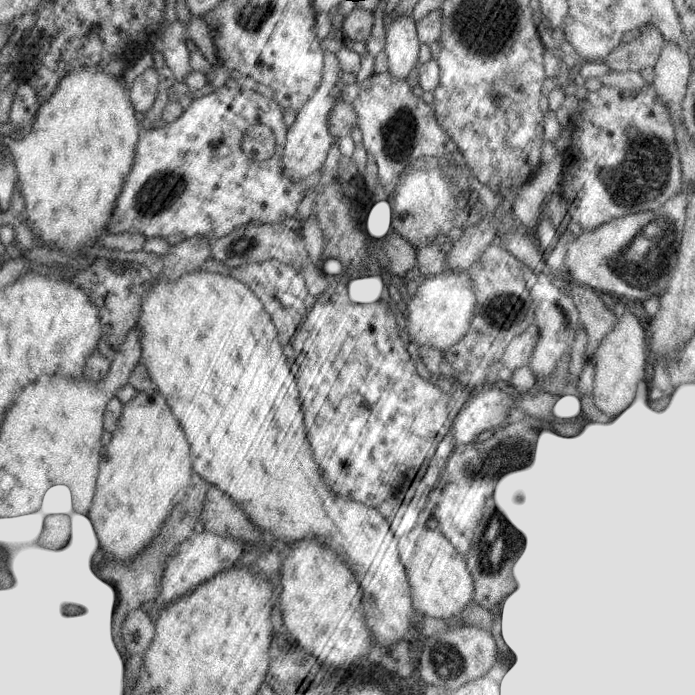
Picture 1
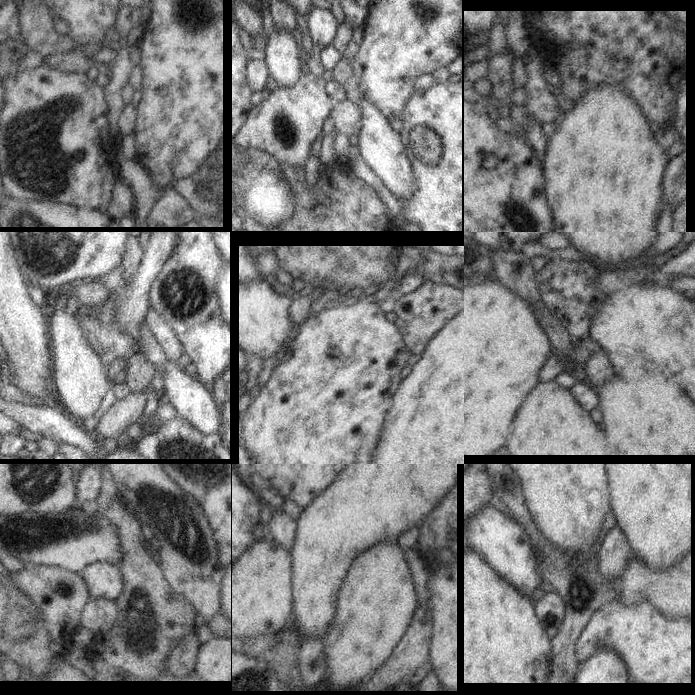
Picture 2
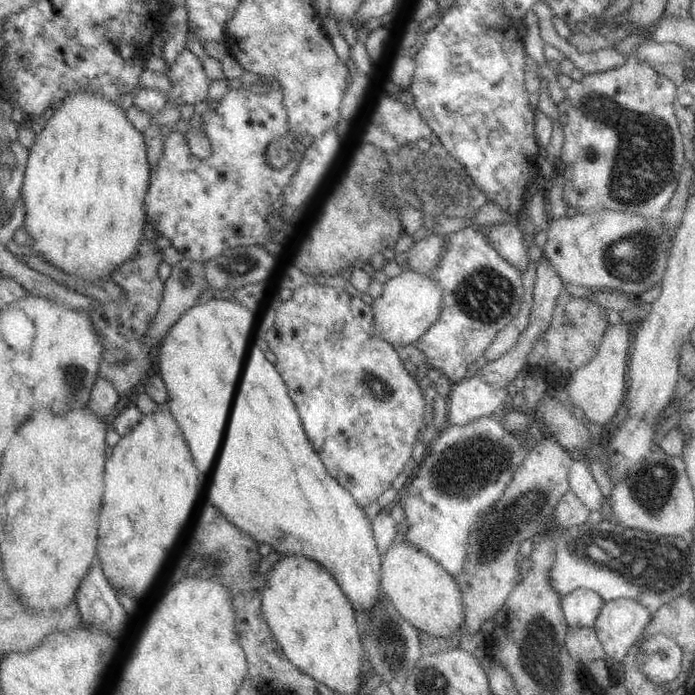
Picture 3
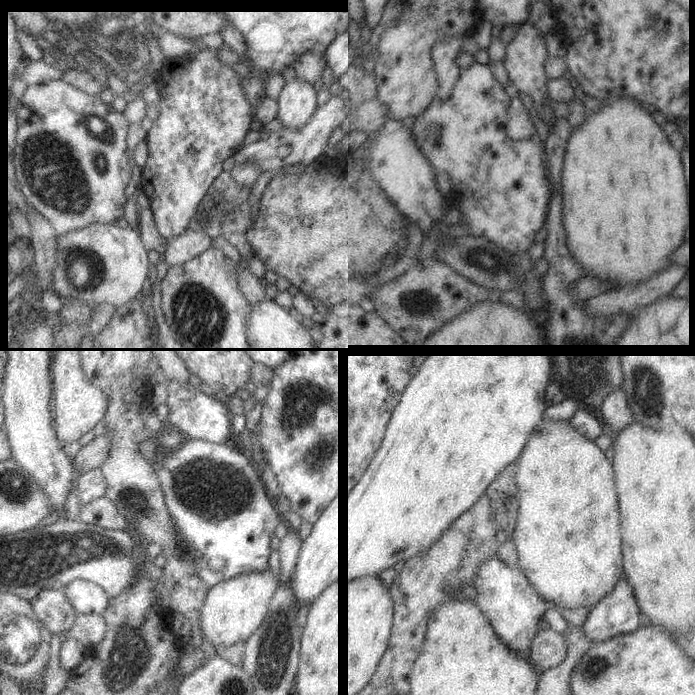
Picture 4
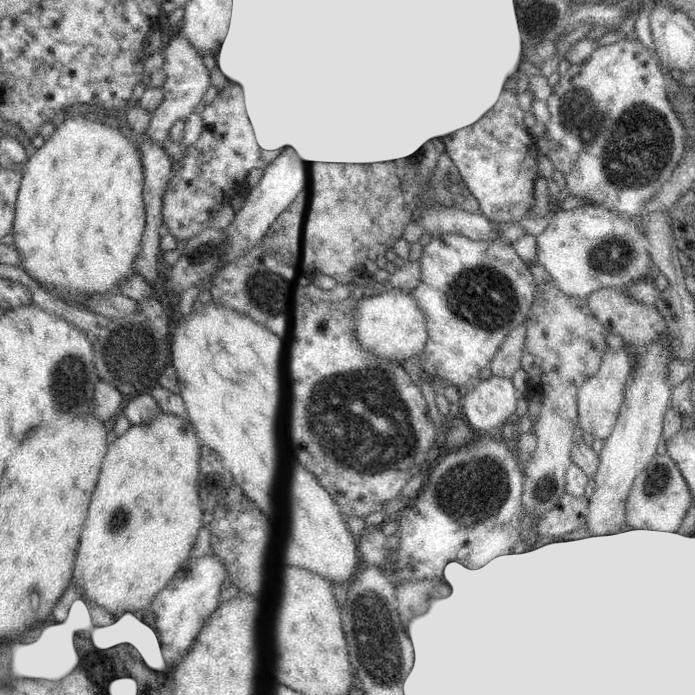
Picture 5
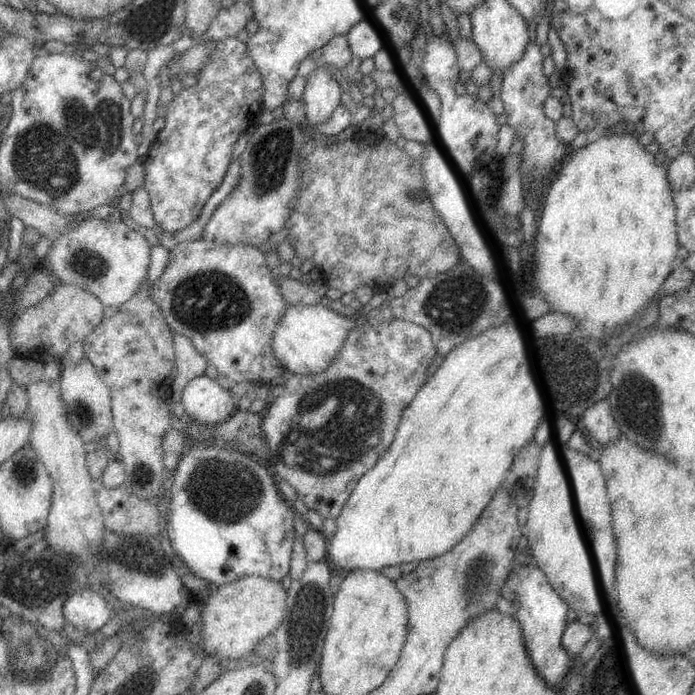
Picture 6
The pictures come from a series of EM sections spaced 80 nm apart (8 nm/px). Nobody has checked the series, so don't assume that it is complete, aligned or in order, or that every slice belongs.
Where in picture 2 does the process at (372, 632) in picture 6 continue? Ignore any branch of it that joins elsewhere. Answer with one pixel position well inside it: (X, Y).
(378, 602)

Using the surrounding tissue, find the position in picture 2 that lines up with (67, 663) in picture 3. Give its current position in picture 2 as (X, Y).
(641, 632)

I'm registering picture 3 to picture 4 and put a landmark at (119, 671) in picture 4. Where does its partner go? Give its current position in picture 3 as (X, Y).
(554, 684)

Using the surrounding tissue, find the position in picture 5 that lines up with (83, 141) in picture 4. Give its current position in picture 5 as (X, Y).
(598, 113)

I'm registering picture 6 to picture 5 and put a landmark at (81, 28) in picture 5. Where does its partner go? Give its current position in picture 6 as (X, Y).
(623, 30)

